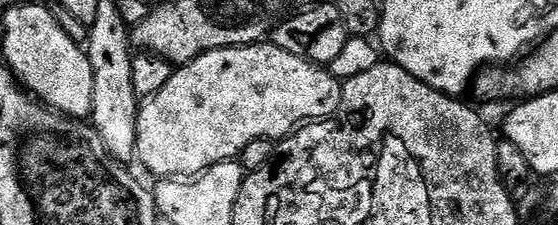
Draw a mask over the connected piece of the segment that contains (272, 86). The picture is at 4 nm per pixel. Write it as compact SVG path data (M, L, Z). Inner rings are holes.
M258 43L255 45L236 45L234 49L216 49L199 55L188 65L174 68L171 79L163 83L163 87L152 97L148 98L137 111L137 155L136 160L142 161L157 179L188 179L196 177L205 169L217 165L220 161L231 161L240 158L241 152L247 143L255 143L255 139L284 139L290 133L296 133L306 123L316 123L336 117L337 110L341 107L342 82L333 75L326 66L316 65L313 61L299 59L299 55L291 55L291 51L283 51L283 47L272 43Z

